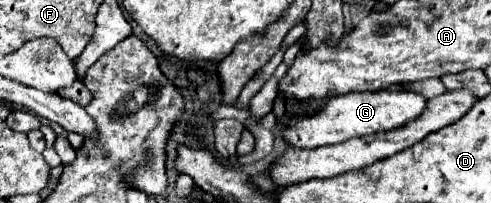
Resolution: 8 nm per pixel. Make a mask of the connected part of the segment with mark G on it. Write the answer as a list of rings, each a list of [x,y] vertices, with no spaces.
[[[377,90],[377,92],[349,92],[331,98],[323,110],[309,118],[297,118],[289,122],[285,138],[291,146],[299,148],[319,148],[327,144],[339,144],[353,136],[367,136],[377,132],[387,132],[401,128],[417,120],[425,110],[427,98],[411,90]]]

